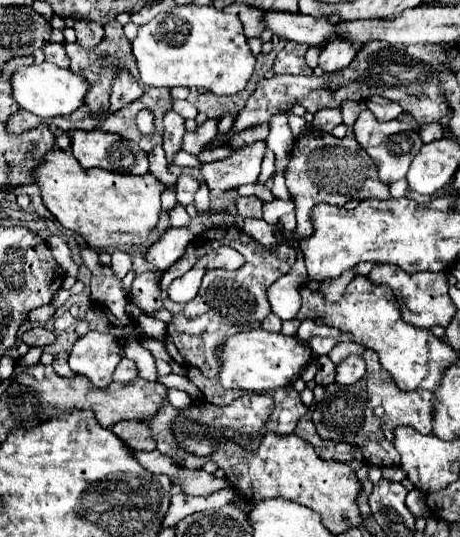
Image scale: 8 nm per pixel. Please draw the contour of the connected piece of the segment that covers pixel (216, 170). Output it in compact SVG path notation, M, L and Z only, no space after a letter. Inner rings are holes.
M264 140L234 148L228 158L218 160L218 162L198 162L196 156L180 150L174 156L176 158L174 164L196 168L204 176L210 188L210 194L222 196L230 188L256 182L260 174L260 164L264 160L264 152L266 152Z

